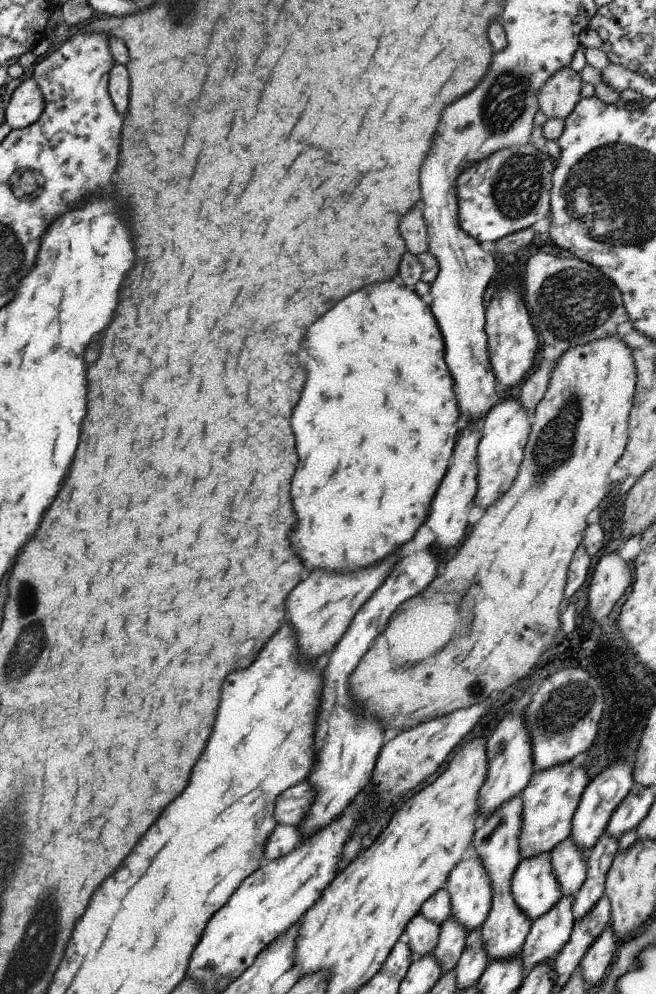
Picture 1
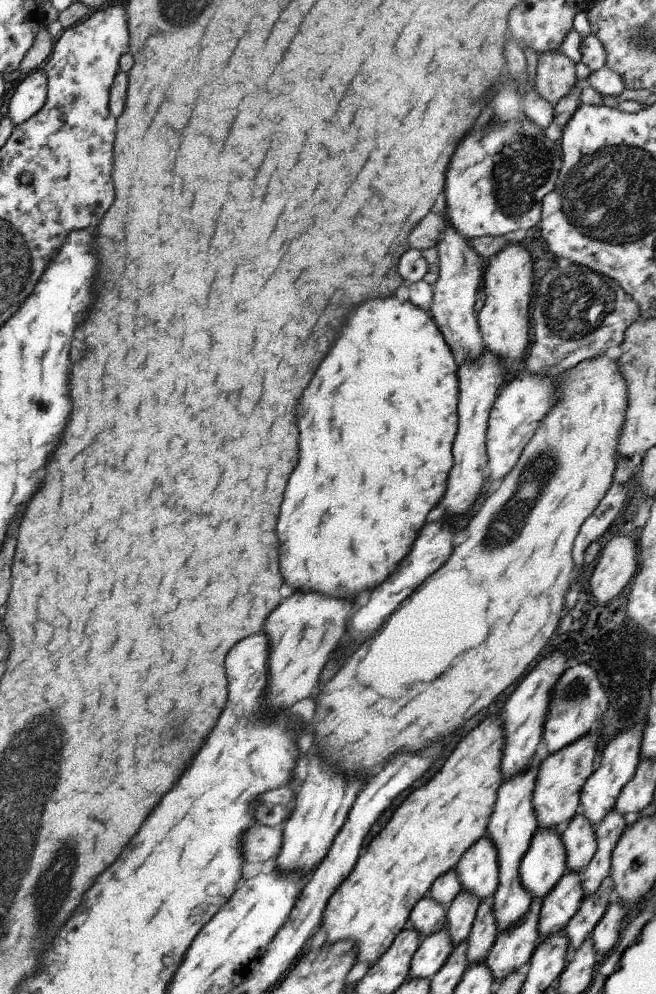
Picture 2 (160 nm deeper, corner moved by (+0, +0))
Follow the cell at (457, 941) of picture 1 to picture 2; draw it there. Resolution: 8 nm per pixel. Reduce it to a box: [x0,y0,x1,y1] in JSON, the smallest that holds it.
[444,890,479,946]

